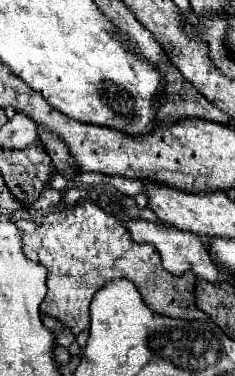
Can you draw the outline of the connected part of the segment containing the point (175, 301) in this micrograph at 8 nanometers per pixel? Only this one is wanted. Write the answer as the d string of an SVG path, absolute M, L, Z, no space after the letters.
M85 200L75 206L67 206L63 210L55 210L45 216L43 224L35 232L25 232L23 234L23 254L39 262L47 268L47 296L41 304L41 312L47 316L57 318L61 324L65 324L75 336L81 334L89 326L89 304L93 294L109 280L115 278L127 278L131 280L137 290L141 292L145 304L155 310L157 314L169 316L169 318L181 318L181 320L205 320L205 314L197 310L195 306L195 274L185 274L185 276L171 276L167 270L161 266L161 258L151 244L137 244L133 242L129 230L119 222L117 216L107 214L101 210L96 203Z

